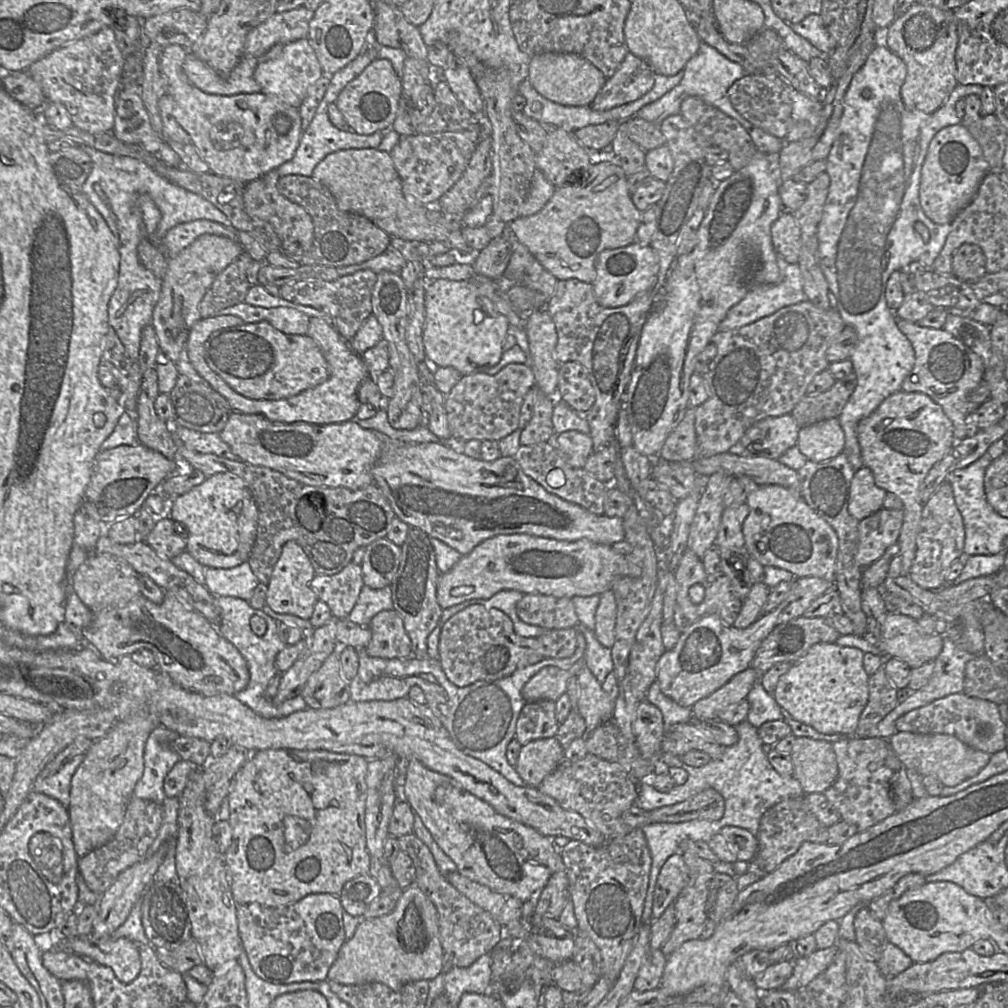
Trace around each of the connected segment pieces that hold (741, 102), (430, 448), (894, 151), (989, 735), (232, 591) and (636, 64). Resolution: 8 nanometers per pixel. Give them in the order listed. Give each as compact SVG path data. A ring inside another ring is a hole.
M745 74L729 90L733 107L754 126L784 140L792 122L792 101L789 87L778 76L762 74Z
M376 434L381 441L381 450L372 468L373 483L389 501L395 516L408 524L409 528L422 529L462 556L470 553L482 541L496 535L529 534L565 541L588 540L609 546L625 538L622 518L593 514L549 493L523 472L514 457L500 456L494 461L484 461L465 455L454 444L409 444Z
M882 41L875 46L872 52L867 57L864 65L853 75L850 85L846 91L844 101L843 101L843 113L839 122L839 126L836 130L836 137L829 152L828 157L826 158L826 172L830 177L830 184L828 188L828 194L825 201L825 205L823 208L823 214L821 221L818 225L818 255L819 255L819 263L822 269L822 272L828 282L829 290L835 295L837 300L837 311L839 312L843 322L845 325L851 326L855 329L857 333L857 345L855 347L854 352L850 356L850 360L853 365L853 372L857 377L857 385L853 393L851 394L848 402L844 406L841 414L838 417L840 425L844 431L845 436L845 446L842 453L844 453L852 465L855 471L859 468L863 467L861 449L858 442L857 437L857 426L859 422L868 417L870 414L874 412L874 410L890 395L901 390L902 383L906 376L910 373L911 369L915 363L915 352L913 346L909 339L900 331L896 324L896 314L892 311L886 302L885 299L885 288L887 281L890 275L894 271L907 271L908 266L912 262L920 262L927 269L931 268L934 261L940 254L947 236L951 231L950 224L936 224L932 222L923 212L920 199L919 199L919 188L921 181L921 171L922 166L924 164L929 145L933 139L933 137L943 128L951 125L959 125L962 123L962 120L957 116L956 113L956 103L965 99L968 95L977 95L979 96L980 88L970 88L968 85L958 84L952 93L949 95L948 99L945 103L934 113L926 114L923 112L914 112L908 110L902 100L901 96L901 87L904 84L904 81L907 76L907 67L904 61L895 53L893 53ZM864 89L869 89L871 91L871 97L866 99L862 96L862 91ZM916 222L922 222L929 230L929 241L925 242L923 238L916 232L914 228L914 224Z
M962 692L934 700L900 716L895 727L899 732L952 735L966 745L990 755L1005 749L1005 723L1000 717L998 705Z
M248 562L229 569L205 567L205 586L215 596L249 601L259 583Z
M628 52L589 106L596 111L607 111L636 101L652 89L655 76L645 61Z

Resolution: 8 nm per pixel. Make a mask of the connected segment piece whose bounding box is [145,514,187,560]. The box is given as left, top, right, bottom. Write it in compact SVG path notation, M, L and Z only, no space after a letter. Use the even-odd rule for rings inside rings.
M167 514L156 518L155 526L145 538L153 550L165 559L171 560L186 551L187 533L184 537L175 531L175 521Z

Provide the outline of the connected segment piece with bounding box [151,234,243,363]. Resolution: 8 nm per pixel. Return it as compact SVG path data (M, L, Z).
M203 234L180 251L175 257L168 259L168 269L162 280L160 297L154 307L151 323L155 329L164 360L170 360L176 363L181 358L182 354L186 352L186 343L190 329L195 322L201 319L199 304L205 293L216 276L242 252L243 248L237 240L232 240L224 236Z

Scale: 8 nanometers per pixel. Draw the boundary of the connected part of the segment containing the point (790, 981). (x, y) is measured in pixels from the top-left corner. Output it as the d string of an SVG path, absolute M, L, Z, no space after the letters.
M836 943L826 949L816 949L808 956L795 957L791 976L781 986L781 991L797 992L825 971L838 952Z

